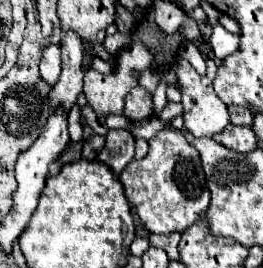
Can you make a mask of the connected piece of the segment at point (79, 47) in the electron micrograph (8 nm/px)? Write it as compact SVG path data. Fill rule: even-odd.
M65 32L63 40L61 40L63 72L61 72L59 82L49 92L51 110L55 110L57 106L63 106L69 112L69 108L77 102L77 96L83 88L83 74L85 74L83 60L85 60L87 52L105 62L113 62L113 56L99 42L83 40L75 32Z

